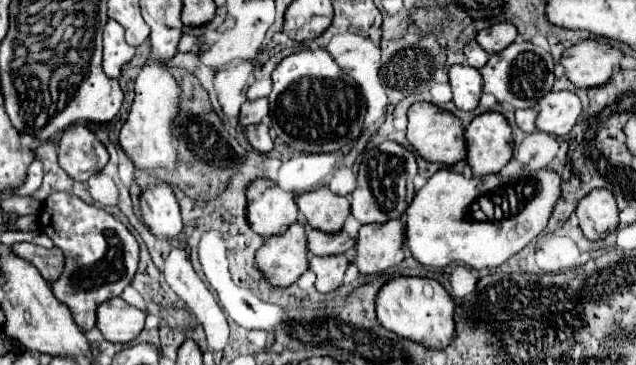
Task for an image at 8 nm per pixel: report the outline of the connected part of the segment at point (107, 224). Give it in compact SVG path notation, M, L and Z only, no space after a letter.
M56 192L44 200L44 206L38 214L38 226L54 240L66 258L64 272L60 280L52 284L52 292L62 304L70 308L76 324L82 330L92 330L96 326L98 304L120 296L136 274L140 260L136 238L106 210L90 206L78 196L66 192Z

